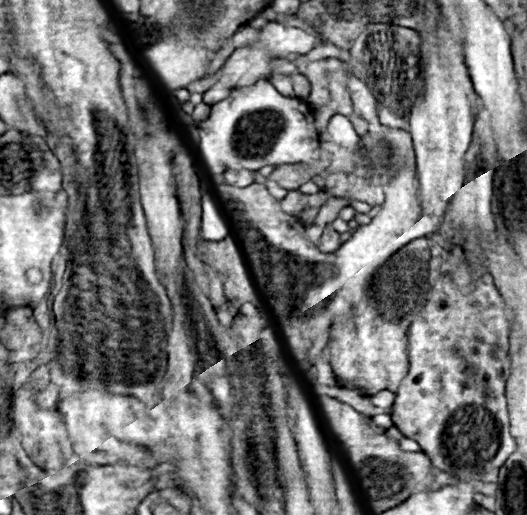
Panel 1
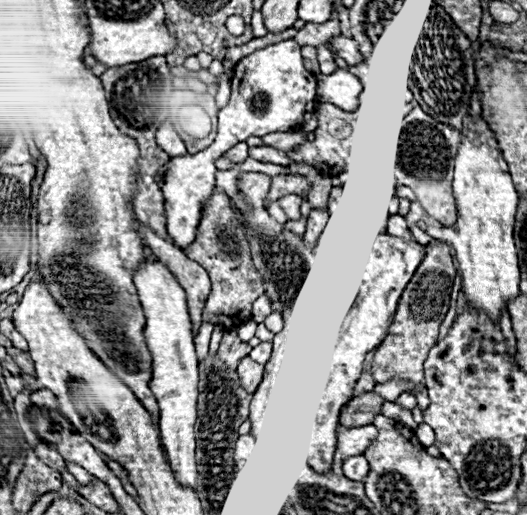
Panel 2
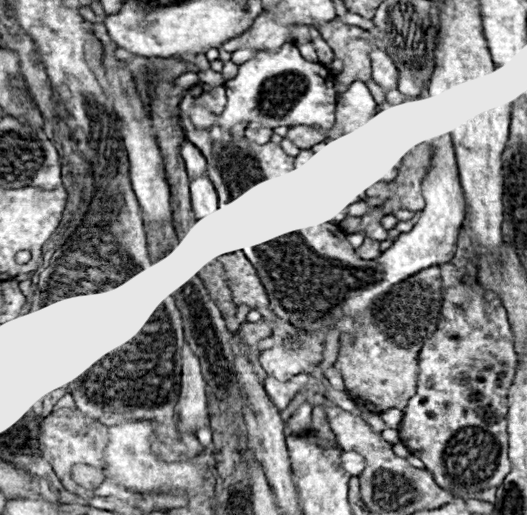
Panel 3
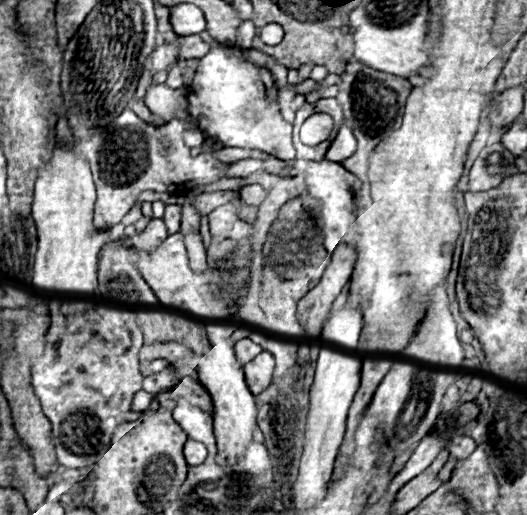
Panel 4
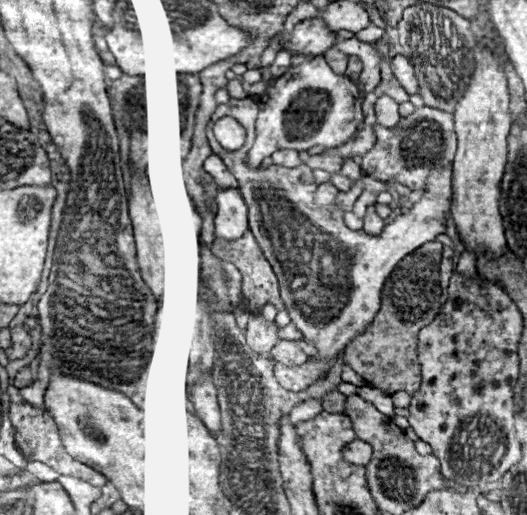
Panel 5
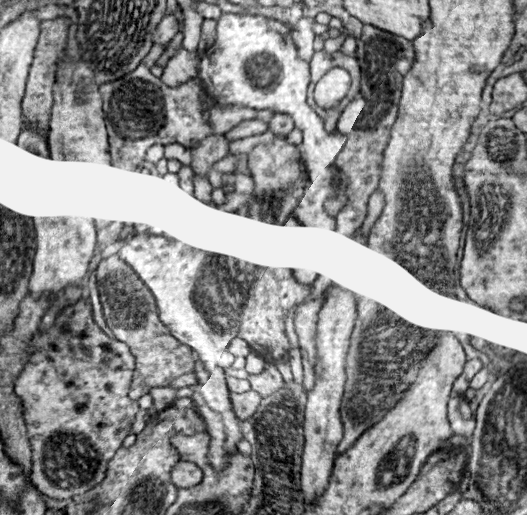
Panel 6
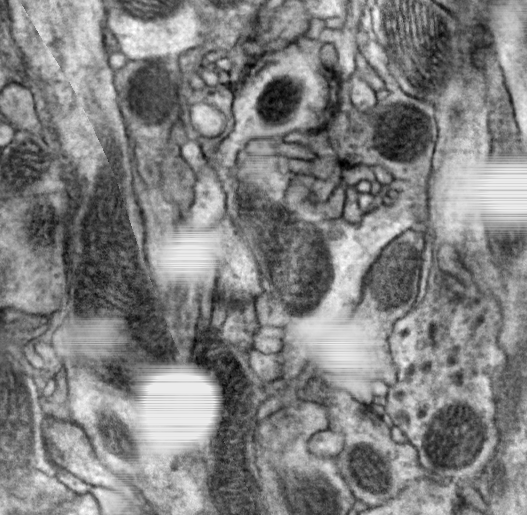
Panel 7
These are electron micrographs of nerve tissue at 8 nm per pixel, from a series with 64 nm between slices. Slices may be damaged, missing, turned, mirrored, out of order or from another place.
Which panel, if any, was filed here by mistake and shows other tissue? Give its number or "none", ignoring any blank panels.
none

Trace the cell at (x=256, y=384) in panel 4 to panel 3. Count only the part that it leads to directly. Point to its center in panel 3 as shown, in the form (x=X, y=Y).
(x=281, y=392)

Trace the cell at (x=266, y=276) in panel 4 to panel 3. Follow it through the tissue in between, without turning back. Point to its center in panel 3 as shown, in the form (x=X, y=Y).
(x=242, y=277)

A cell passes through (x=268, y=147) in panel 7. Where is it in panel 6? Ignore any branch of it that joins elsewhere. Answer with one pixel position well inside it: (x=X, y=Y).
(x=280, y=125)

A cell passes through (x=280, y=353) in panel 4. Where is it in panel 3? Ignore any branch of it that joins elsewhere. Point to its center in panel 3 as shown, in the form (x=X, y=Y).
(x=250, y=333)

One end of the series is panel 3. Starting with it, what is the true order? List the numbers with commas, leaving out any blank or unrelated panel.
3, 1, 5, 7, 6, 2, 4

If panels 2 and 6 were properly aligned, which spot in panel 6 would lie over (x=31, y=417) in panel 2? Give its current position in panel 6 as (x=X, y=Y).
(x=458, y=462)

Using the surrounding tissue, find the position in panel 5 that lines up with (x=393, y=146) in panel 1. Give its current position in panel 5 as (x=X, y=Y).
(x=435, y=128)

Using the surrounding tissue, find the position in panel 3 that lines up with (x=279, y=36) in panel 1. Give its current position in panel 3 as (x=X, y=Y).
(x=304, y=1)

